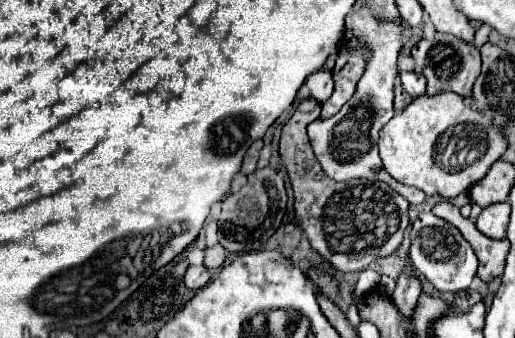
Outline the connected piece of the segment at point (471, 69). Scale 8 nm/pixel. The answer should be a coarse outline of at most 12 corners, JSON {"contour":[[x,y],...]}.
{"contour":[[453,34],[411,50],[427,94],[471,96],[481,72],[473,44]]}

